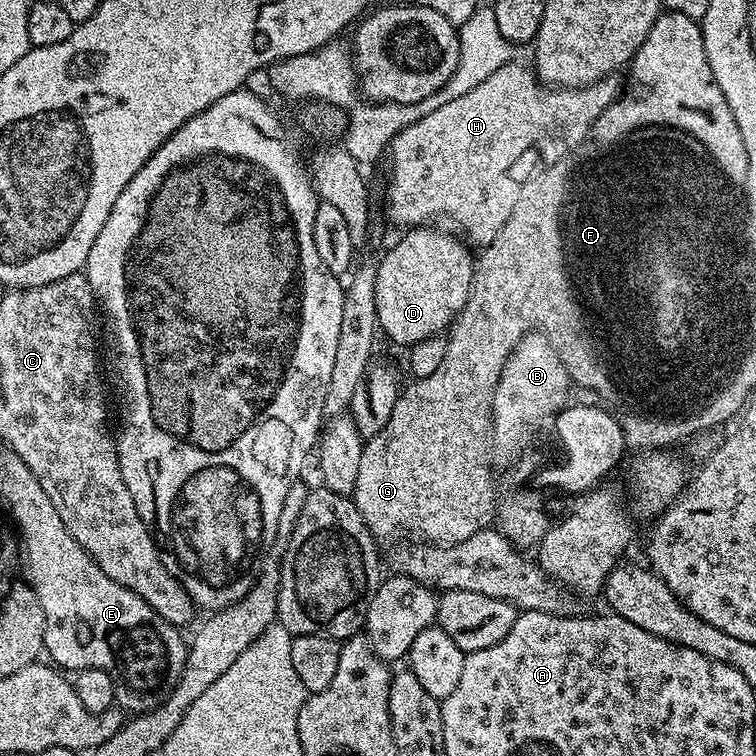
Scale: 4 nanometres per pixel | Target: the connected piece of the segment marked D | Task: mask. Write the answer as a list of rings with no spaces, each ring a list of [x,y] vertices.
[[[421,226],[405,231],[401,235],[404,237],[388,253],[385,251],[380,257],[374,290],[376,323],[379,331],[383,335],[385,332],[396,344],[411,346],[431,336],[441,335],[463,310],[470,294],[474,256],[468,253],[469,245],[451,231],[439,232],[436,228],[439,227]]]

